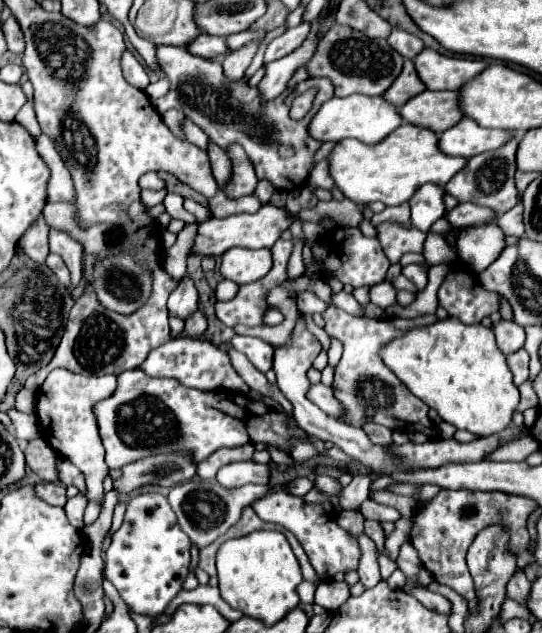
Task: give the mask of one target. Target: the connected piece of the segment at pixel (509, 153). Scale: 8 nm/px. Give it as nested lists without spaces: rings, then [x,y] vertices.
[[[516,135],[506,145],[502,145],[500,149],[486,151],[486,153],[480,153],[480,155],[468,159],[468,165],[460,173],[456,173],[448,181],[448,185],[444,187],[446,193],[456,197],[460,203],[462,201],[472,201],[476,205],[490,207],[496,213],[506,213],[508,209],[512,209],[518,203],[518,193],[516,193],[516,185],[514,185],[518,141],[520,141],[520,137]]]

